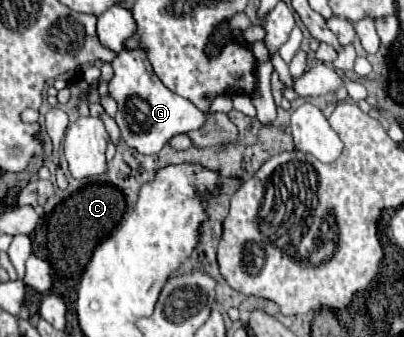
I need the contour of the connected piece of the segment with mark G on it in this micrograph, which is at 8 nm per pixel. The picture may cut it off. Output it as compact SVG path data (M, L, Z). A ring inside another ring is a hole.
M145 49L121 51L111 63L115 75L109 81L109 95L119 105L115 121L121 129L123 141L143 155L153 155L153 153L159 153L173 135L191 133L191 131L199 129L207 115L201 113L191 101L169 91L159 81L159 77L155 75L155 71L147 59L149 57L147 57Z

